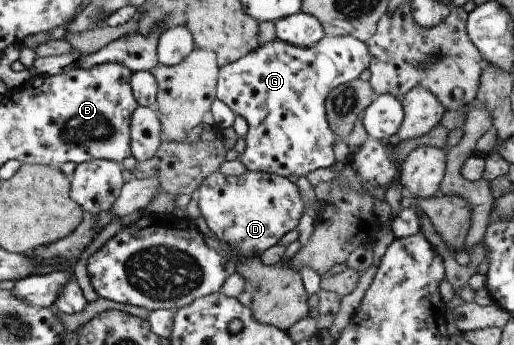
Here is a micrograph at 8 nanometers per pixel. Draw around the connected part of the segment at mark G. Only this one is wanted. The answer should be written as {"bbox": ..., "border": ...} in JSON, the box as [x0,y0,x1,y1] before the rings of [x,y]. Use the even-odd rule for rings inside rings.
{"bbox":[216,35,370,177],"border":[[[341,35],[336,37],[324,36],[316,42],[315,45],[310,47],[298,47],[289,44],[288,42],[275,39],[265,44],[259,45],[254,51],[246,54],[243,58],[236,60],[235,62],[226,64],[220,67],[218,72],[218,81],[216,84],[216,98],[221,102],[224,102],[230,109],[239,116],[242,116],[248,124],[247,136],[244,136],[246,140],[246,149],[239,159],[248,168],[249,171],[264,172],[264,173],[275,173],[276,175],[281,175],[282,177],[291,176],[307,176],[309,172],[317,170],[317,168],[327,167],[335,164],[333,155],[333,143],[334,143],[334,132],[329,126],[327,115],[326,115],[326,98],[329,93],[337,86],[345,84],[350,80],[360,78],[359,75],[363,70],[368,69],[370,65],[370,54],[368,51],[368,46],[366,43],[361,42],[351,35]]]}

